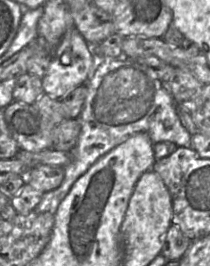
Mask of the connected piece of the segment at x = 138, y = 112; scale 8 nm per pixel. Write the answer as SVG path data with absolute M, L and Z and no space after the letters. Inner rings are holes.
M123 55L119 58L104 58L97 62L85 85L86 98L76 118L81 126L78 142L70 151L69 164L63 167L65 176L61 185L43 193L40 203L33 210L37 213L55 214L79 177L103 155L137 133L146 133L153 144L172 142L178 147L192 148L191 134L179 120L173 96L151 69Z

